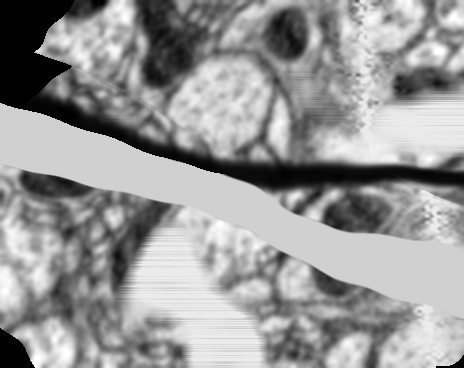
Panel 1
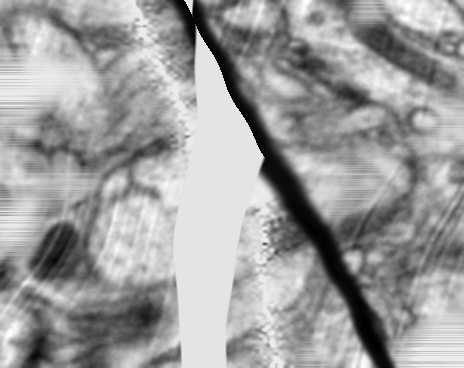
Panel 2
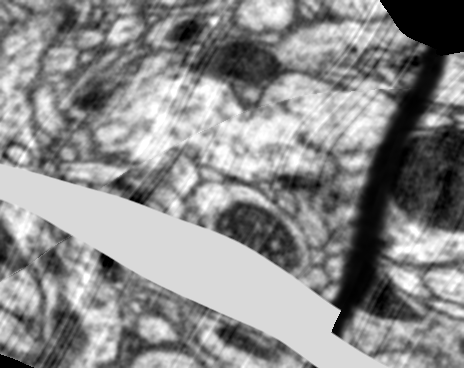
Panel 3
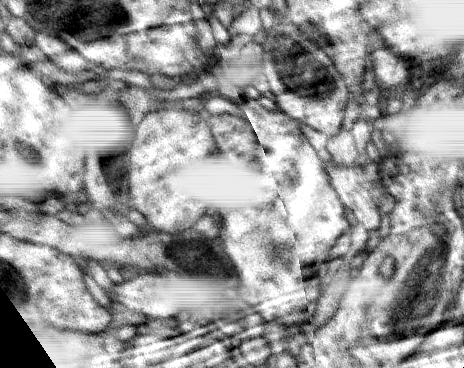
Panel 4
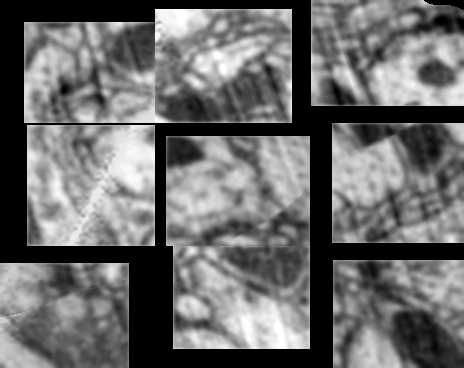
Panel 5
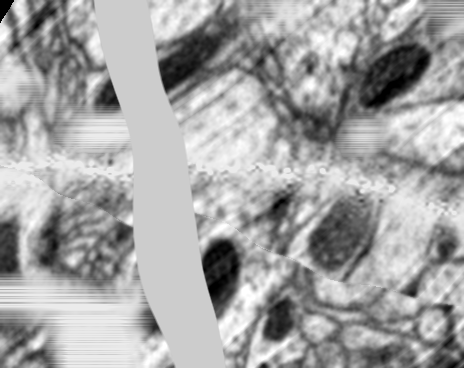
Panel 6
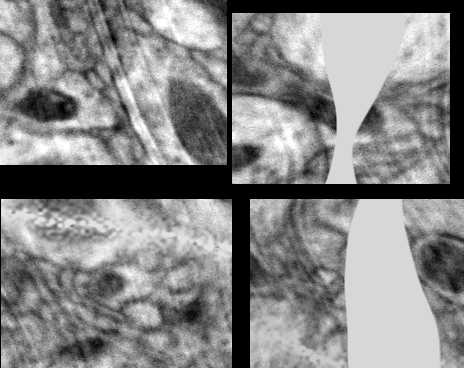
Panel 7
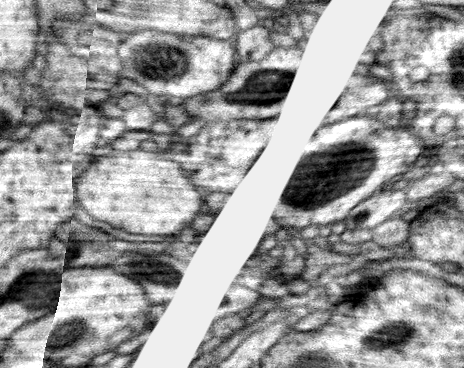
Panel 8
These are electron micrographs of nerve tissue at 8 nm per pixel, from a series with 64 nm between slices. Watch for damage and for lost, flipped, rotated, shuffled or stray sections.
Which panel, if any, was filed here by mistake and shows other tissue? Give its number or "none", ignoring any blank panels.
none

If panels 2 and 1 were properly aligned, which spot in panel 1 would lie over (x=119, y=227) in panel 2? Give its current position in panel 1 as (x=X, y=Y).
(x=248, y=97)

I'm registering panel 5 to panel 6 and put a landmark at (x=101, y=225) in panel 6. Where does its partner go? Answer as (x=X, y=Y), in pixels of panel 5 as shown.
(x=183, y=86)

